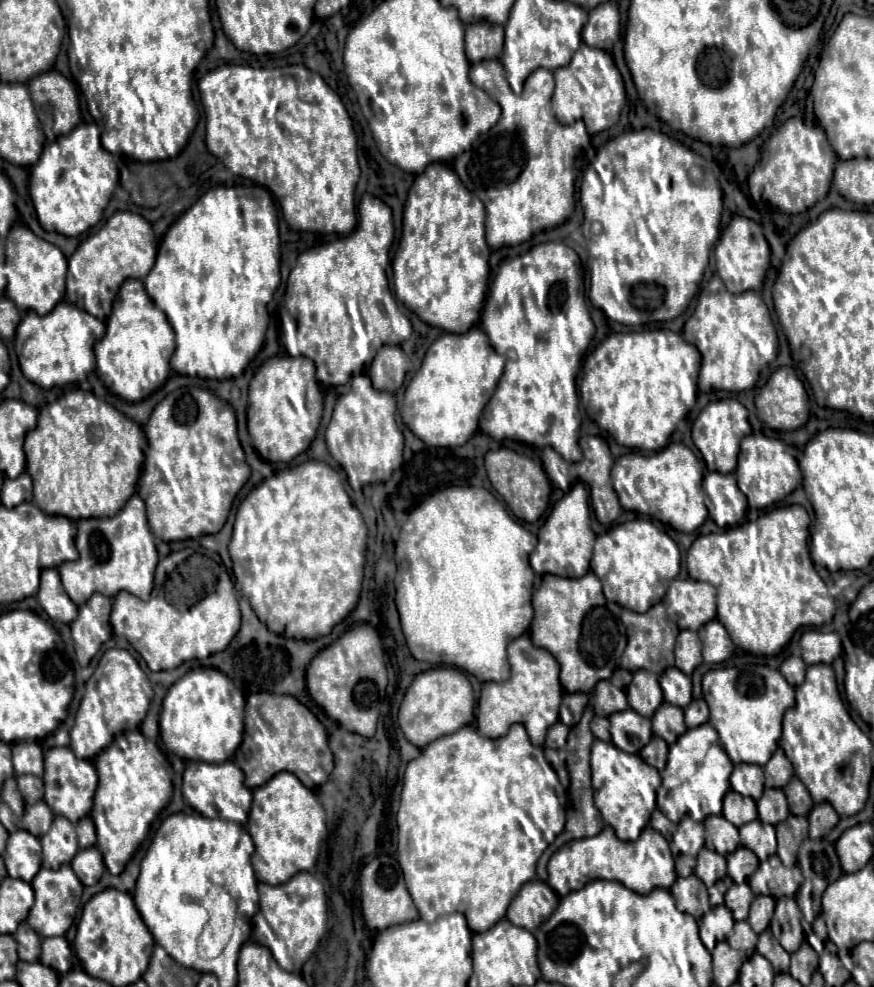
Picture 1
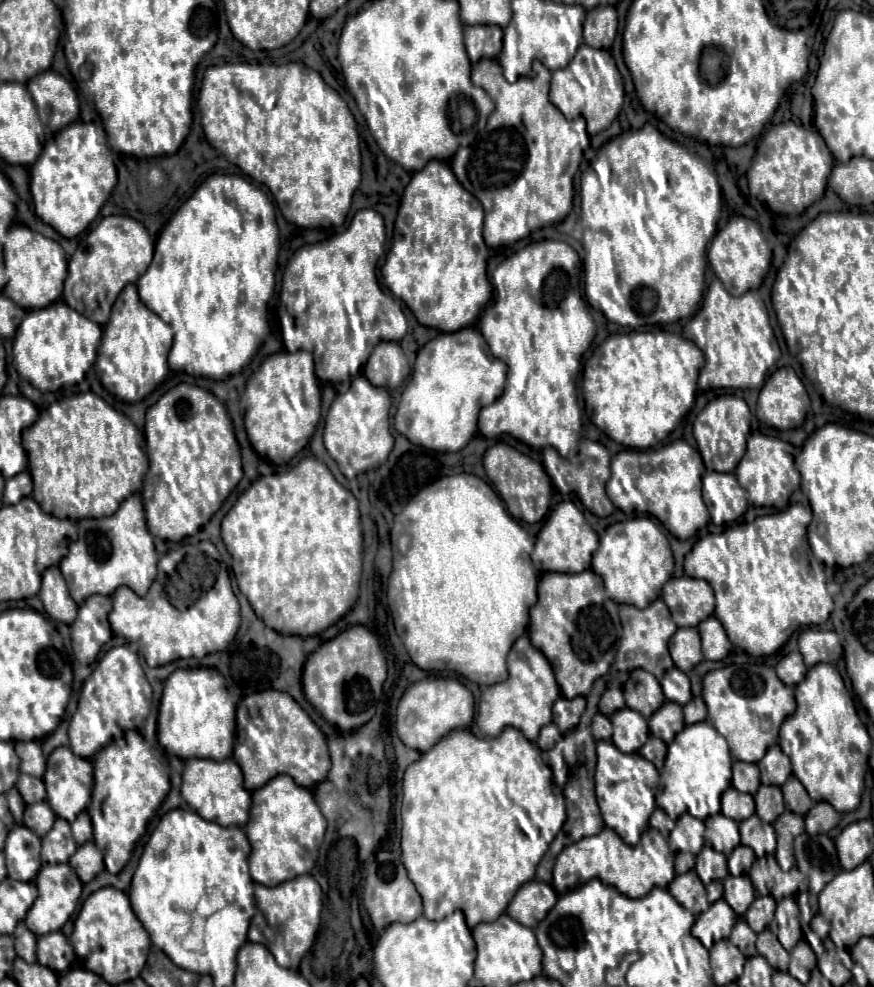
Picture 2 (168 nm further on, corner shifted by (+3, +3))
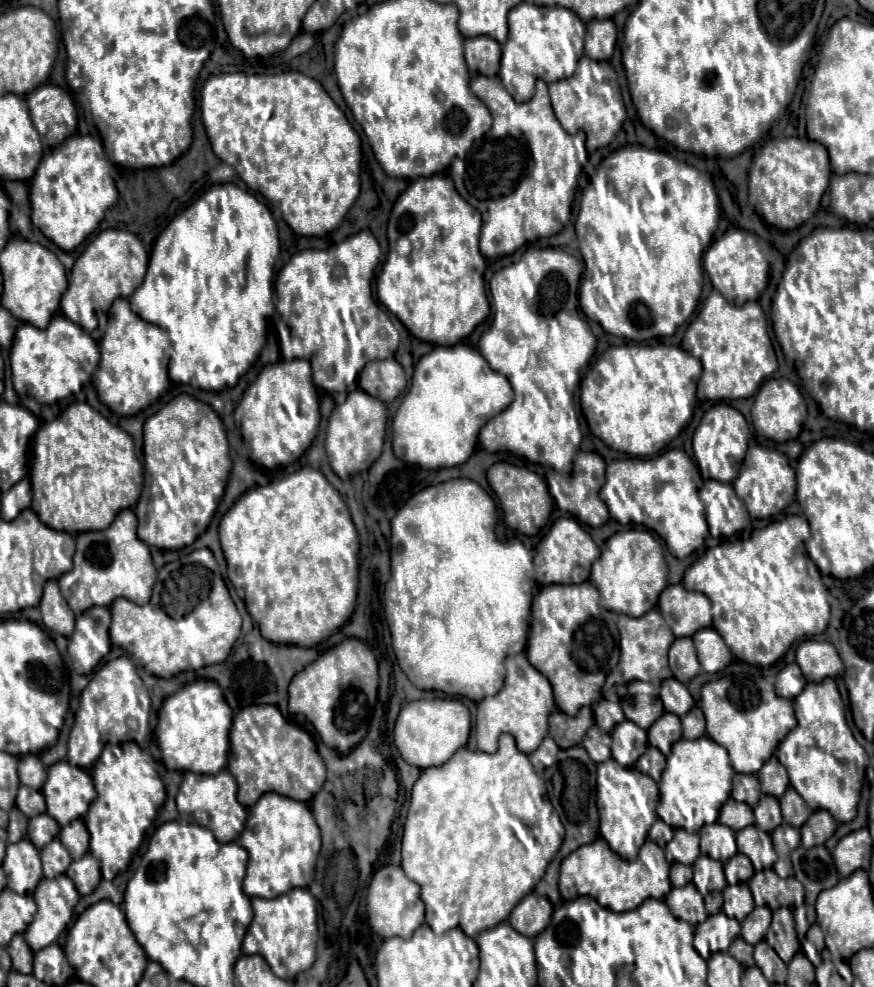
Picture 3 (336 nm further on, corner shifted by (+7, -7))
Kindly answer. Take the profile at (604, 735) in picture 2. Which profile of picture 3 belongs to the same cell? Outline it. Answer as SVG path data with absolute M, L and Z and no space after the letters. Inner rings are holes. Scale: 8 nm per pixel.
M592 726L592 728L586 732L582 746L586 748L586 752L590 754L590 758L592 758L594 762L604 762L604 760L610 758L610 742L612 742L612 740L610 740L610 734L608 734L608 732Z

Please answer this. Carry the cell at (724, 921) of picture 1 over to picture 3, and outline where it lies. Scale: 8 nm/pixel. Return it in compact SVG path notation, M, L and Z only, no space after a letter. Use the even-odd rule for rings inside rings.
M718 912L694 928L694 948L704 960L714 952L728 950L730 942L736 938L732 932L732 922L734 920L724 916L724 912Z

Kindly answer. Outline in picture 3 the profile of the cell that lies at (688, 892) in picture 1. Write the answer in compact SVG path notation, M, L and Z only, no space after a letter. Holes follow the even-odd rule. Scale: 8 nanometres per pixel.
M690 882L682 888L672 888L670 894L664 898L666 906L672 910L672 914L680 920L686 920L690 924L700 924L708 918L706 910L704 910L704 900L702 894L698 892L698 888Z

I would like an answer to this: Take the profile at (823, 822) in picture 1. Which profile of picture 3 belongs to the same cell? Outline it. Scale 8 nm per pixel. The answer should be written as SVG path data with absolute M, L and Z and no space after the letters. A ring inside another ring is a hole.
M816 810L806 824L800 828L802 830L802 846L812 848L818 844L824 844L834 832L836 832L836 820L830 816L828 810Z

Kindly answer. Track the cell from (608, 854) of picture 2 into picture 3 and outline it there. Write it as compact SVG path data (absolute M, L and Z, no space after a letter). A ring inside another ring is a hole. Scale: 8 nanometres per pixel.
M598 838L592 844L580 846L576 852L568 854L560 864L560 880L558 888L564 900L574 900L576 896L592 896L598 900L600 906L612 912L626 912L634 910L648 898L662 900L670 892L668 880L670 864L664 858L662 848L651 840L646 840L638 856L634 860L624 860L616 852L608 848L608 844Z

